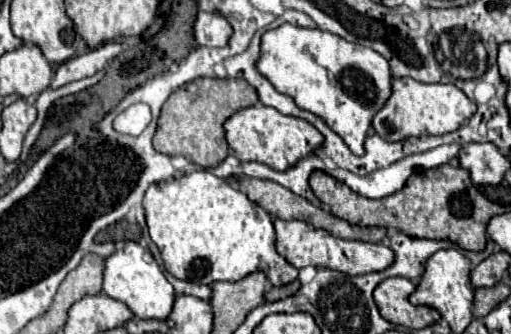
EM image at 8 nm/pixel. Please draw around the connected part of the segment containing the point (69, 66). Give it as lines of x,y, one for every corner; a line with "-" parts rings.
105,43
99,49
93,49
85,55
79,55
79,57
65,61
63,65
59,65
59,69
51,81
51,89
57,89
57,87
63,87
71,81
95,75
97,71
101,71
105,67
107,61
111,61
115,55
119,55
121,49
123,47
119,43

